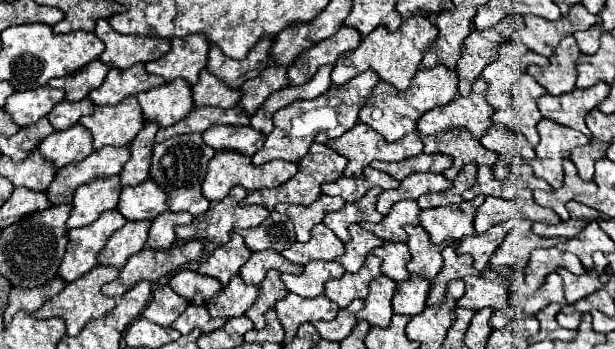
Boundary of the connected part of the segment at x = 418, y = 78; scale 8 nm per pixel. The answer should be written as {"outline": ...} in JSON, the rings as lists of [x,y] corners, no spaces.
{"outline":[[[437,65],[433,69],[419,69],[413,75],[407,91],[399,91],[393,85],[389,85],[387,81],[379,79],[379,83],[371,91],[371,97],[361,107],[359,119],[367,125],[373,125],[373,129],[377,133],[381,133],[385,137],[385,141],[397,141],[403,135],[417,129],[417,119],[423,113],[427,113],[433,107],[453,101],[455,95],[457,95],[457,71],[455,69],[449,69],[445,65]]]}

